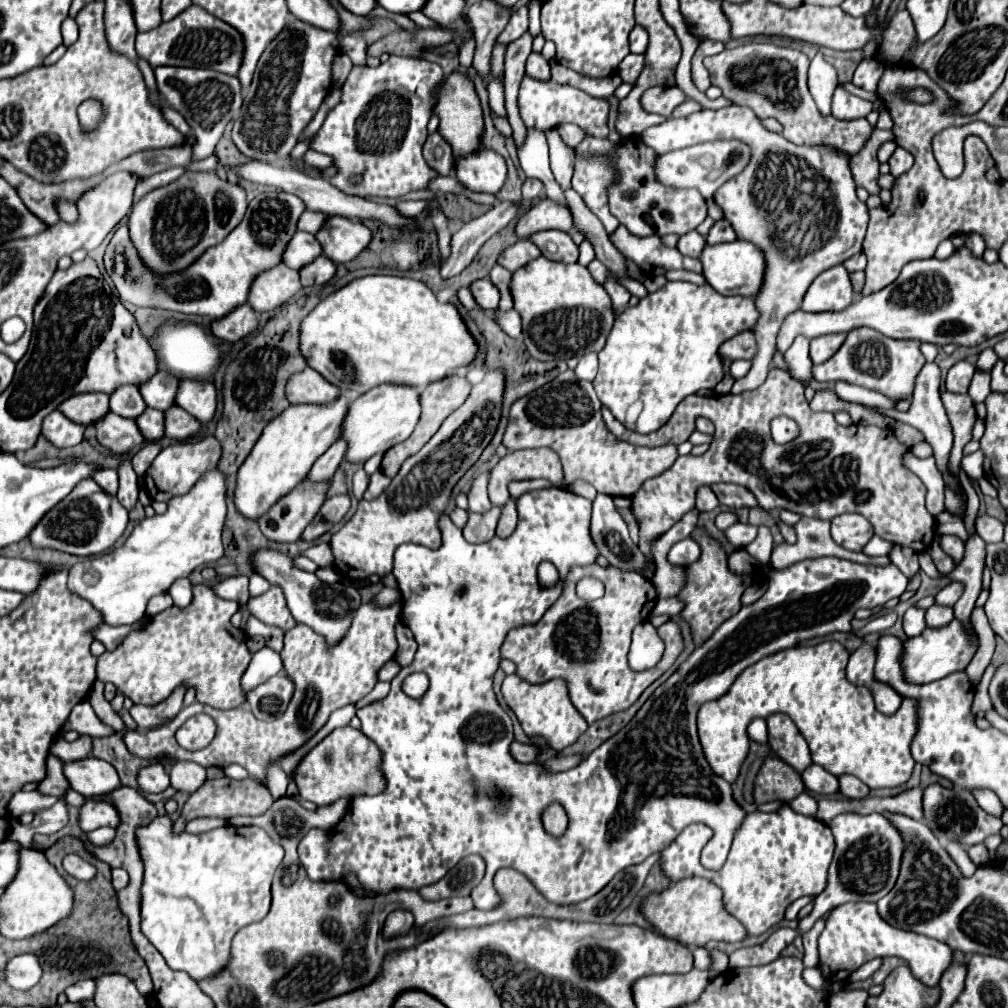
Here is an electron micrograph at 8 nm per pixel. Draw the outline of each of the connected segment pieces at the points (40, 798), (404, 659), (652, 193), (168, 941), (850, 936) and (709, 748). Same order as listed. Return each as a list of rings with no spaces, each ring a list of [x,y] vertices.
[[[30,790],[30,792],[16,792],[8,804],[8,812],[10,816],[20,816],[24,812],[36,812],[38,808],[46,808],[46,806],[52,806],[56,802],[54,796],[44,796],[36,790]]]
[[[398,624],[396,626],[396,640],[398,640],[398,650],[396,650],[396,656],[394,660],[400,664],[400,666],[408,666],[416,654],[416,640],[410,632],[410,628],[406,628],[404,624]]]
[[[638,136],[624,138],[624,142],[618,144],[616,152],[608,156],[610,160],[616,160],[616,168],[620,168],[622,176],[616,182],[616,188],[608,188],[610,212],[620,220],[622,226],[626,226],[636,236],[682,236],[690,230],[696,230],[696,226],[704,222],[708,214],[706,200],[696,190],[666,188],[664,184],[660,184],[654,174],[656,156],[658,154],[652,152],[652,148],[646,148],[646,144],[642,144]]]
[[[156,816],[150,824],[136,828],[140,858],[144,864],[144,884],[140,896],[140,928],[152,946],[164,956],[172,970],[184,970],[194,980],[214,976],[230,956],[234,934],[264,918],[270,910],[270,884],[284,850],[262,828],[222,826],[204,834],[172,834],[172,818]]]
[[[852,902],[852,904],[834,908],[828,914],[824,932],[820,934],[818,950],[820,950],[818,968],[822,970],[824,978],[830,982],[848,980],[848,976],[854,970],[858,970],[862,964],[870,962],[874,958],[896,956],[896,958],[908,960],[908,966],[910,966],[914,978],[932,988],[940,982],[942,972],[952,962],[952,950],[946,944],[936,942],[936,940],[916,934],[916,932],[906,932],[906,930],[898,930],[898,928],[890,926],[888,922],[884,922],[880,918],[876,904],[870,904],[870,902]]]
[[[822,642],[814,646],[796,646],[786,648],[784,652],[776,652],[746,668],[734,680],[730,690],[718,700],[706,702],[698,712],[698,736],[702,750],[706,754],[712,770],[728,782],[734,782],[740,772],[740,764],[748,754],[748,724],[754,718],[766,718],[774,712],[788,714],[804,740],[808,742],[812,762],[820,764],[832,776],[852,774],[860,778],[870,790],[900,786],[904,784],[914,768],[914,760],[910,754],[910,742],[916,734],[916,702],[904,698],[900,710],[894,716],[884,716],[874,708],[874,698],[868,688],[858,688],[846,680],[846,662],[848,650],[840,642]]]

